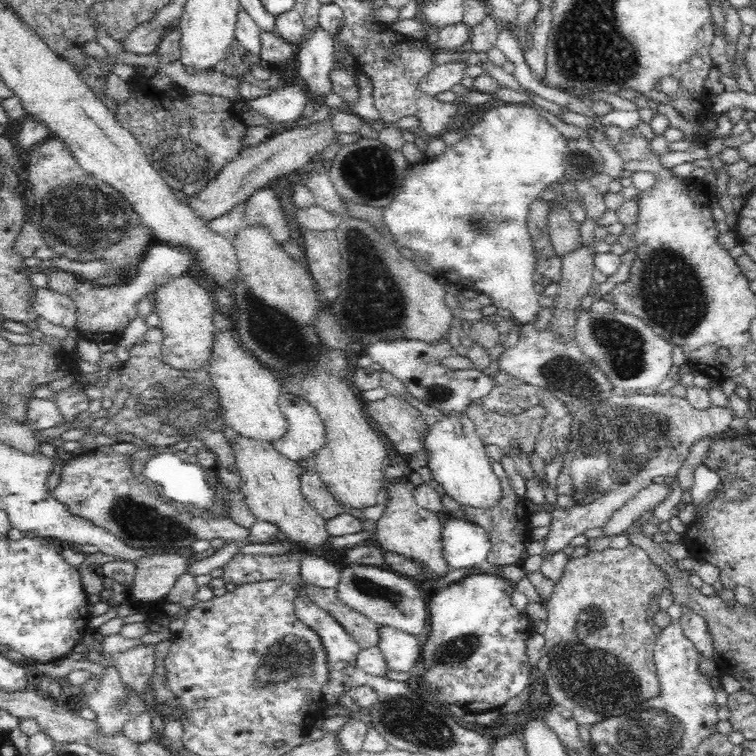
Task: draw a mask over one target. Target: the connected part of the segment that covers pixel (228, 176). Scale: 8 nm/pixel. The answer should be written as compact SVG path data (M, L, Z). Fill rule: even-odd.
M327 119L304 128L291 128L274 134L268 141L255 147L244 149L235 159L222 166L214 180L204 186L198 194L190 197L188 205L206 222L230 212L234 205L248 200L258 188L270 186L272 180L278 176L304 168L308 160L312 160L326 146L330 146L339 135L330 124L330 119Z

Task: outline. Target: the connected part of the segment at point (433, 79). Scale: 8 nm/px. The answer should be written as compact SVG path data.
M458 61L436 65L420 80L418 89L434 97L446 90L450 91L454 84L460 84L460 81L465 78L468 66L467 63L458 63Z

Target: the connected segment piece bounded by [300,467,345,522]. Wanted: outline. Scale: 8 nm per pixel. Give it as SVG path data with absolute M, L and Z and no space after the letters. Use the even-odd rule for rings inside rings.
M312 467L302 470L300 487L307 504L314 508L320 514L320 517L327 522L332 520L334 516L345 512L345 508L337 502L332 493L328 492Z

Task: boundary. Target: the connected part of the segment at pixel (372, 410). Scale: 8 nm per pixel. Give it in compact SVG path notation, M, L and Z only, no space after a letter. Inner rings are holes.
M388 395L384 399L367 402L365 409L368 416L380 424L382 432L398 453L414 457L422 449L422 432L428 426L424 419L427 411L415 401Z

